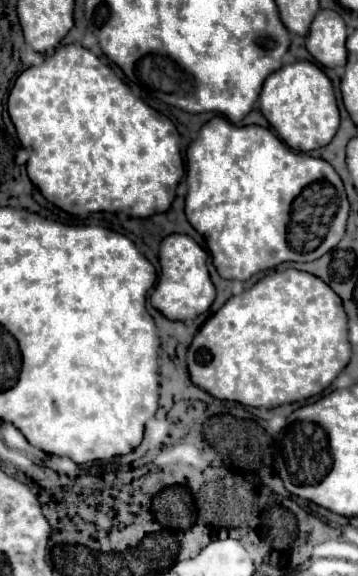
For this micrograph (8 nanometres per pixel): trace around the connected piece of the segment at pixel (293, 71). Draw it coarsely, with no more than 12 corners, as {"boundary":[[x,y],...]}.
{"boundary":[[311,62],[269,74],[259,104],[297,152],[339,128],[331,80]]}

